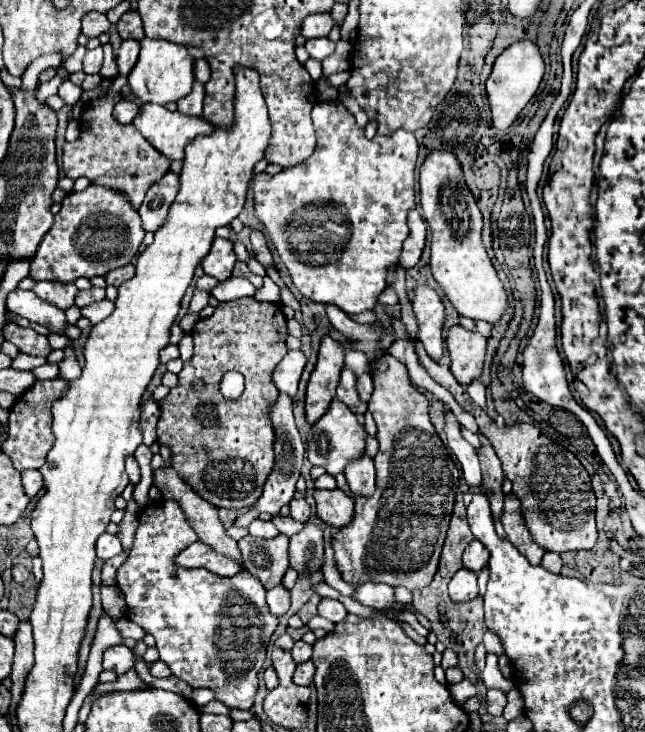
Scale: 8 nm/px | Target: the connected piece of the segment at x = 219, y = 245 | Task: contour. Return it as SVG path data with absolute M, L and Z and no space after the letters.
M220 237L214 239L210 253L200 261L204 273L218 281L226 281L230 277L234 263L236 263L236 255L232 251L232 241Z

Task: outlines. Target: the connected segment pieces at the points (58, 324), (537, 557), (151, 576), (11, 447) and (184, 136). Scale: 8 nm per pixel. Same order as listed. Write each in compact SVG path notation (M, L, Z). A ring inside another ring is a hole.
M14 289L6 299L6 307L10 307L10 311L14 311L16 315L38 323L58 335L62 335L68 325L64 311L58 311L58 307L54 307L52 303L38 299L32 291Z
M506 495L504 501L504 513L500 517L500 523L504 525L506 531L506 539L532 563L532 565L540 565L542 555L546 553L546 549L542 545L538 545L534 541L534 537L530 535L528 527L526 527L526 519L522 515L522 503L516 495Z
M158 501L142 509L140 525L134 537L132 551L118 569L118 589L126 599L126 615L156 639L160 659L168 663L172 675L186 681L190 687L208 687L228 709L250 709L258 689L258 673L266 659L266 647L278 627L278 619L266 607L266 589L248 571L234 577L218 577L208 569L182 569L174 565L174 555L194 543L198 537L188 527L178 503Z
M52 379L52 381L38 381L30 391L20 395L10 409L10 419L8 419L8 439L2 445L2 453L6 453L14 467L18 471L24 469L40 469L42 463L46 461L46 455L54 443L54 433L52 433L52 405L56 399L60 399L66 389L68 389L66 379Z
M140 105L132 125L144 135L144 139L168 159L184 159L184 147L198 135L210 131L210 123L202 117L180 115L158 105Z

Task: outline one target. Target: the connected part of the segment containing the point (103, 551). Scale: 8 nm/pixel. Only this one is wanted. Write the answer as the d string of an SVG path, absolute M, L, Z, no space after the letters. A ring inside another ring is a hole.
M102 533L102 535L98 537L98 541L96 541L96 555L98 555L102 561L106 561L106 559L118 555L118 553L122 553L122 545L120 545L118 537L112 535L112 533Z

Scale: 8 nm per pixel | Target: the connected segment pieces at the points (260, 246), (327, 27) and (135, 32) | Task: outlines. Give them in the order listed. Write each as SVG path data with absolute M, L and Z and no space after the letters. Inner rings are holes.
M252 231L250 241L252 241L252 253L254 253L256 261L262 263L264 269L274 267L274 259L272 259L272 253L270 253L270 249L268 249L268 245L266 245L264 235L262 235L260 231Z
M330 13L326 15L310 15L310 19L304 19L302 23L302 35L306 39L316 39L316 37L326 37L334 27L334 21Z
M128 11L126 15L122 15L122 19L118 21L118 33L122 39L136 39L140 41L144 37L144 25L142 19L136 11Z

